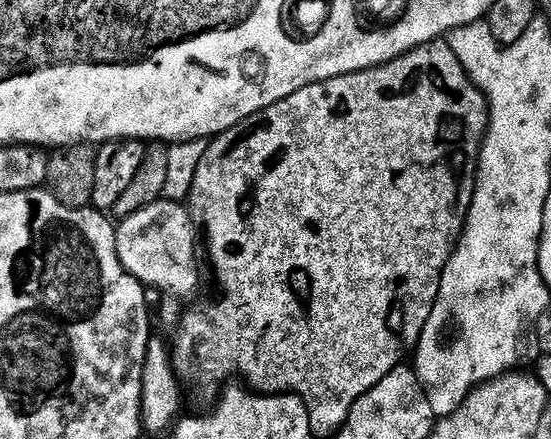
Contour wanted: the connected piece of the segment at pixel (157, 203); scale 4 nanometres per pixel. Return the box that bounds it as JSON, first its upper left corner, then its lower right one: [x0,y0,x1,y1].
[115,197,200,322]

